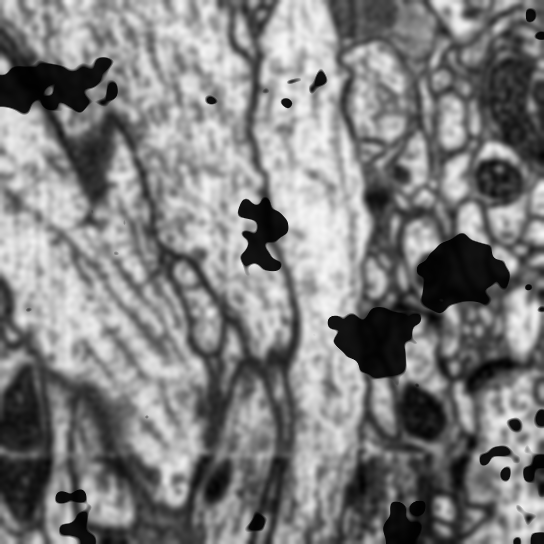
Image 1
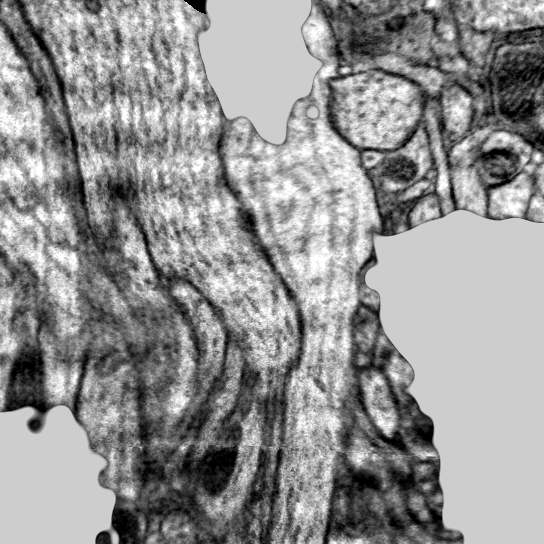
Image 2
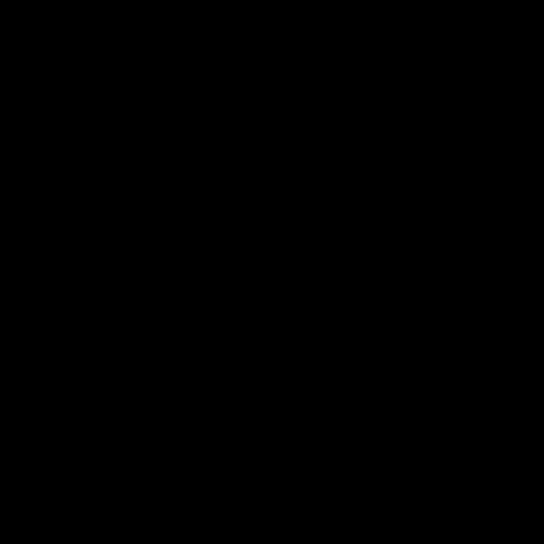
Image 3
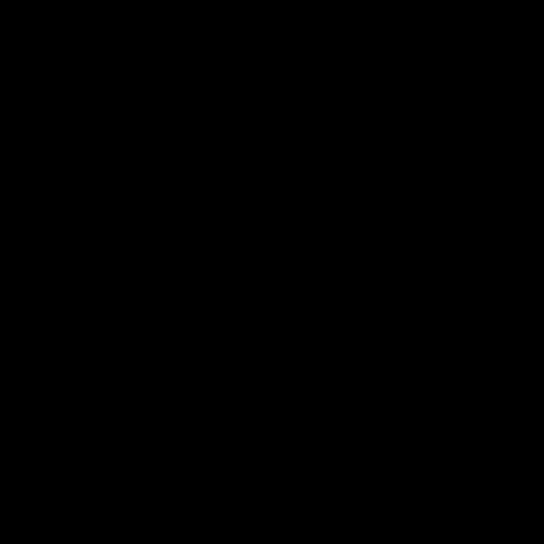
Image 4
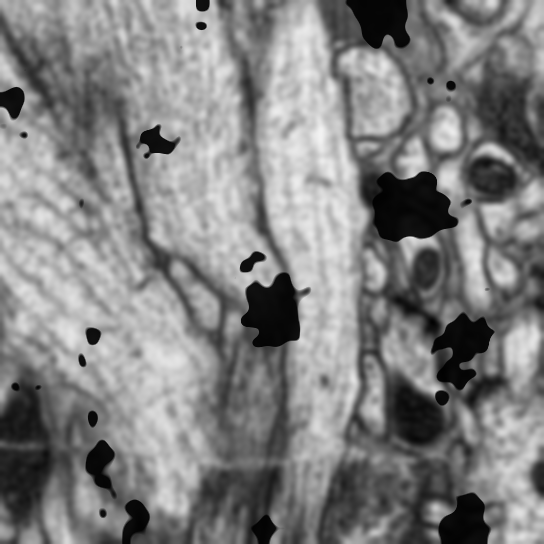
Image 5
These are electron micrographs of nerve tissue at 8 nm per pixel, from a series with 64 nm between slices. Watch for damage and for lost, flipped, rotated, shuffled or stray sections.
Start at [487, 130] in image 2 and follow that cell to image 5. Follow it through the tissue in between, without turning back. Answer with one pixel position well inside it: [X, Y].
[451, 192]

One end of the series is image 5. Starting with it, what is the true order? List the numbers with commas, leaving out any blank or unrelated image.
5, 1, 2

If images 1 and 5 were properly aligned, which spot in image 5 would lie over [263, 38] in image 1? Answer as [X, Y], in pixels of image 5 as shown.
[260, 42]

